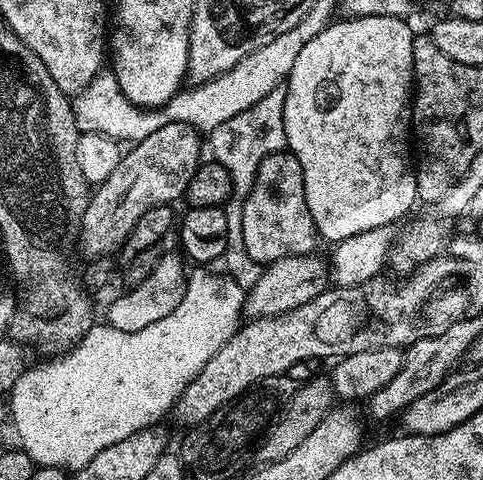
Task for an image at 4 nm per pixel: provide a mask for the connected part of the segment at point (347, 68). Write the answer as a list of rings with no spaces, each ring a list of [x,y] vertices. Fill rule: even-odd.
[[[366,16],[356,18],[343,18],[342,23],[332,21],[326,29],[322,29],[322,33],[318,33],[318,37],[314,37],[310,41],[306,41],[306,46],[303,47],[302,53],[298,53],[298,61],[294,61],[294,69],[287,77],[288,92],[286,93],[285,101],[285,133],[287,141],[287,150],[298,161],[298,165],[302,165],[302,177],[304,178],[304,188],[306,189],[306,205],[310,209],[310,217],[316,226],[316,234],[321,240],[329,239],[329,244],[335,245],[343,241],[346,237],[354,237],[358,233],[366,233],[370,229],[378,229],[379,227],[392,227],[396,222],[411,209],[412,206],[417,206],[416,198],[416,172],[414,170],[414,155],[410,150],[410,124],[412,122],[412,108],[410,106],[414,98],[414,80],[413,73],[413,41],[415,32],[409,26],[410,23],[405,19],[384,17],[384,16]]]

